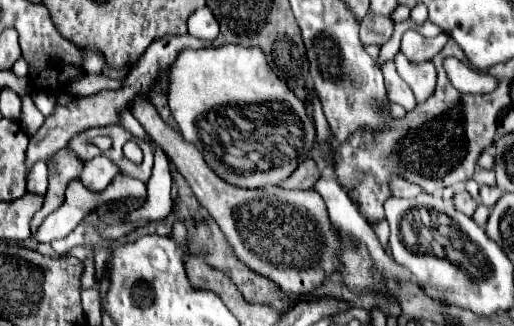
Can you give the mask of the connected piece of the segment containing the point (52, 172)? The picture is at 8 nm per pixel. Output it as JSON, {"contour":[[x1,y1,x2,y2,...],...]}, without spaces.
{"contour":[[63,148,53,156,53,162,47,164,47,170,49,170,49,188,45,194,45,204,41,206,41,210,35,212,31,220,33,230,43,222,45,216,55,212,63,204,67,182,73,178,79,178,83,170,83,160,77,158,75,152,69,152,69,148]]}

